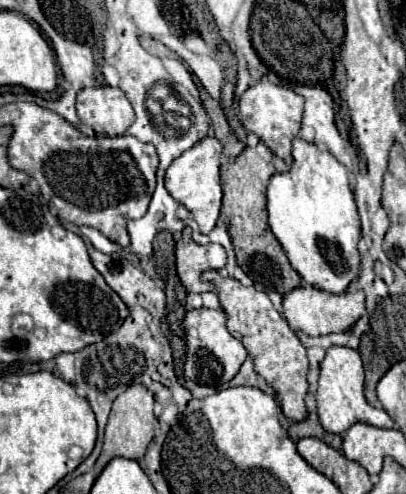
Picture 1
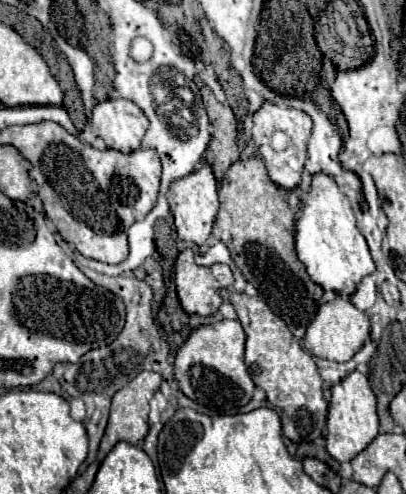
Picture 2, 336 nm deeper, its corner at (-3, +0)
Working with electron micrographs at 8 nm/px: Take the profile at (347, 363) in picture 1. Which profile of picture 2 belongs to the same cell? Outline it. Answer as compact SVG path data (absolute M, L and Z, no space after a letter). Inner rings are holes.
M353 370L347 378L335 382L331 388L329 414L327 414L327 452L337 462L347 462L363 448L367 448L373 438L379 434L379 420L375 412L375 394L369 386L369 380L359 370Z

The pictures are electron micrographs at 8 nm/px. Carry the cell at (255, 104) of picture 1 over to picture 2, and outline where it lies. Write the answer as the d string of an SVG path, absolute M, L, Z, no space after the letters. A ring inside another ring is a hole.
M263 102L263 106L253 114L253 130L251 130L253 142L265 160L269 178L275 184L279 184L287 190L293 190L301 182L301 172L303 172L307 140L311 136L311 128L313 128L313 122L309 118L309 114L305 114L303 110L289 108L289 106Z

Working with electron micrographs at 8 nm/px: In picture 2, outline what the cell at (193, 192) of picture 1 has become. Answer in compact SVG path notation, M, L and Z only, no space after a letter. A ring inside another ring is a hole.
M201 160L197 170L193 170L191 174L187 174L183 178L173 180L173 186L169 186L169 192L167 192L167 202L169 202L169 210L175 218L175 228L177 228L179 238L191 240L199 246L199 250L205 250L209 236L211 236L213 220L219 210L217 182L213 176L213 168L205 160Z

